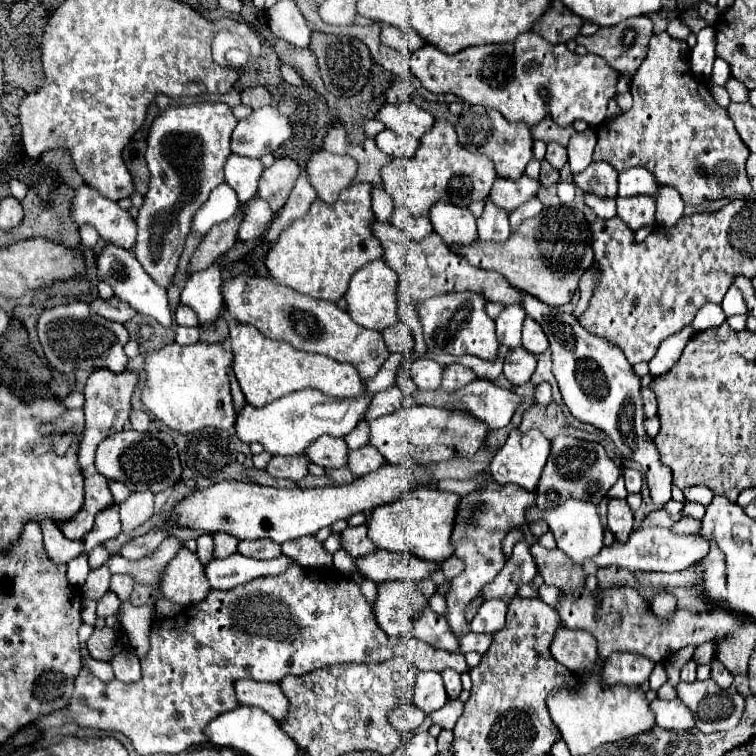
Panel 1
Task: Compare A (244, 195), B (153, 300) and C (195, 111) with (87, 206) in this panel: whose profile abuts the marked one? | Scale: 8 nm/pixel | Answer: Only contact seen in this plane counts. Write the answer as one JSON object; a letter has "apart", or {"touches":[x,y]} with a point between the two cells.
{"A":"apart","B":{"touches":[120,247]},"C":{"touches":[136,233]}}

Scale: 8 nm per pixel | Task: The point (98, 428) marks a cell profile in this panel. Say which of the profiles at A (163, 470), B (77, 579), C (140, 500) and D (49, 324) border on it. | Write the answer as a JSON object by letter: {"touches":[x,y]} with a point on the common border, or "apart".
{"A":{"touches":[100,443]},"B":"apart","C":"apart","D":{"touches":[107,369]}}

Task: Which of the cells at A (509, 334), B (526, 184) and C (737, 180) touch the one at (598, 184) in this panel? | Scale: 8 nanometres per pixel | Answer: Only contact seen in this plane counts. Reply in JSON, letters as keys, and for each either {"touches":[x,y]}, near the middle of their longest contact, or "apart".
{"A":"apart","B":"apart","C":{"touches":[607,163]}}

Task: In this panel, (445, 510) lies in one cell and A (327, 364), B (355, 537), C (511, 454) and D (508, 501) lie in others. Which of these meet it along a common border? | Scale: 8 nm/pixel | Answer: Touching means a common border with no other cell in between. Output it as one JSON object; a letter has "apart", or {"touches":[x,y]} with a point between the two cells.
{"A":"apart","B":{"touches":[369,537]},"C":"apart","D":{"touches":[453,527]}}

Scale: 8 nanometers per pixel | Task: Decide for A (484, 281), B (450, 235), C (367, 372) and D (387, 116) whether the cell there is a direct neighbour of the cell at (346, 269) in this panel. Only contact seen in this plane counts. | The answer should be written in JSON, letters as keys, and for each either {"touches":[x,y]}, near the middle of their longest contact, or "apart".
{"A":{"touches":[376,238]},"B":"apart","C":{"touches":[299,292]},"D":"apart"}

